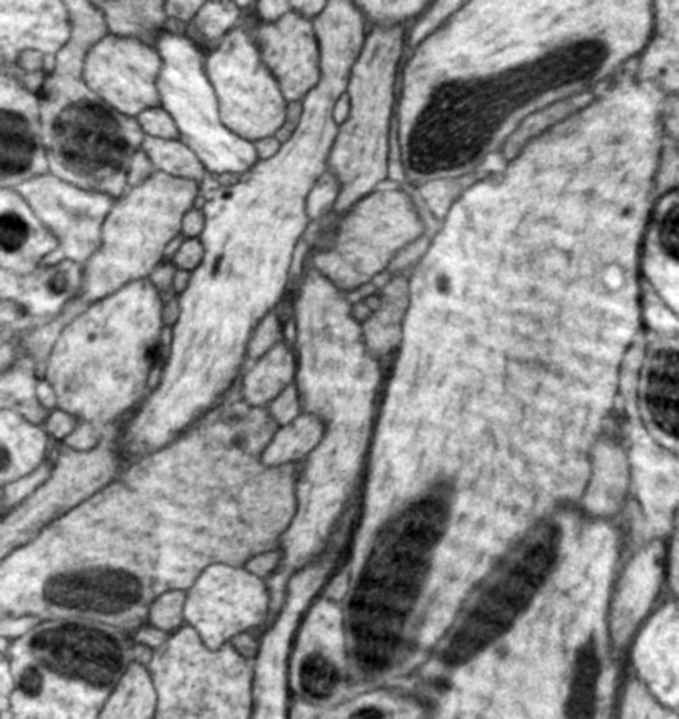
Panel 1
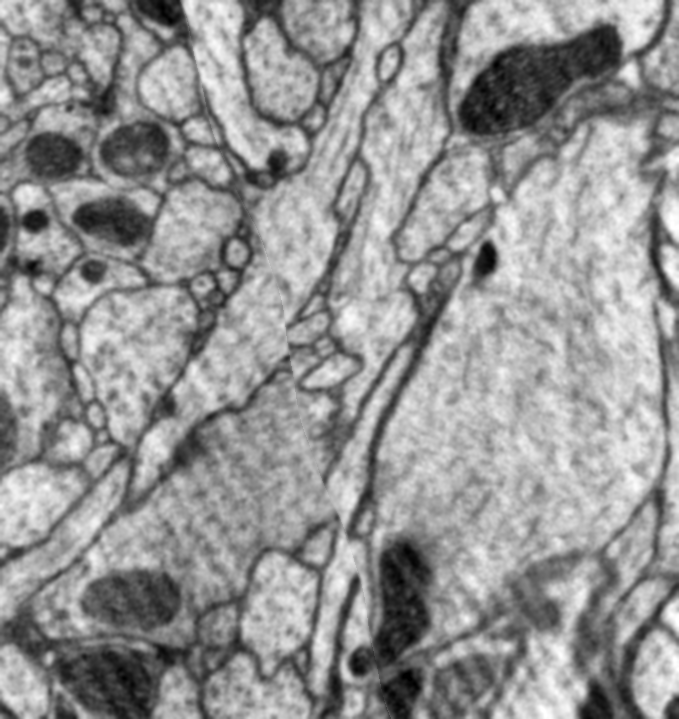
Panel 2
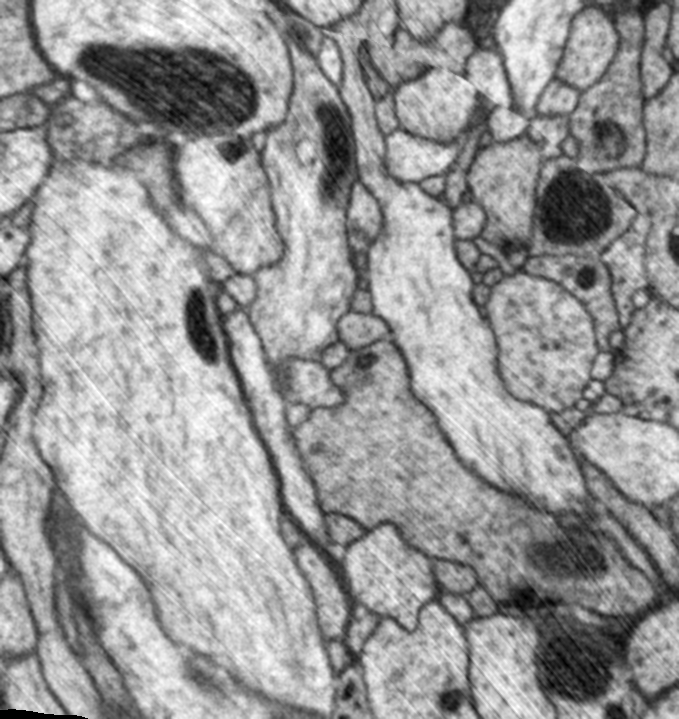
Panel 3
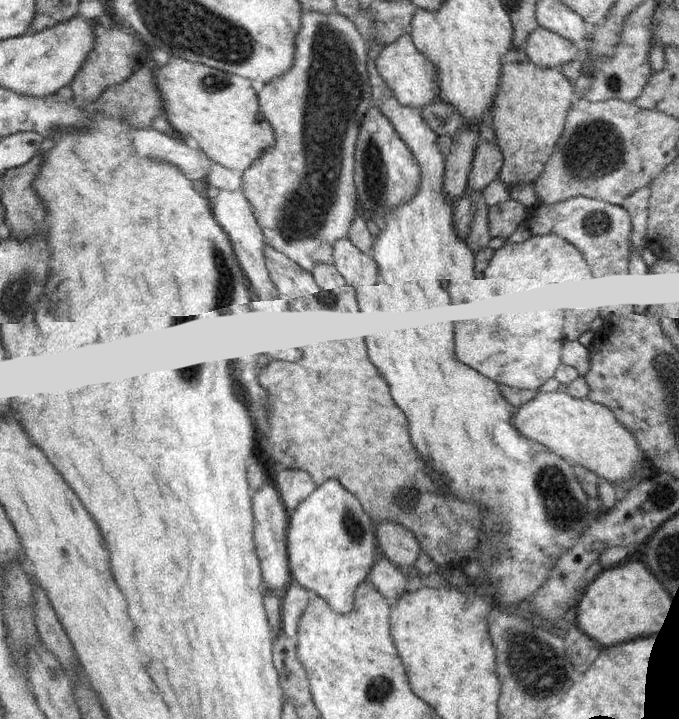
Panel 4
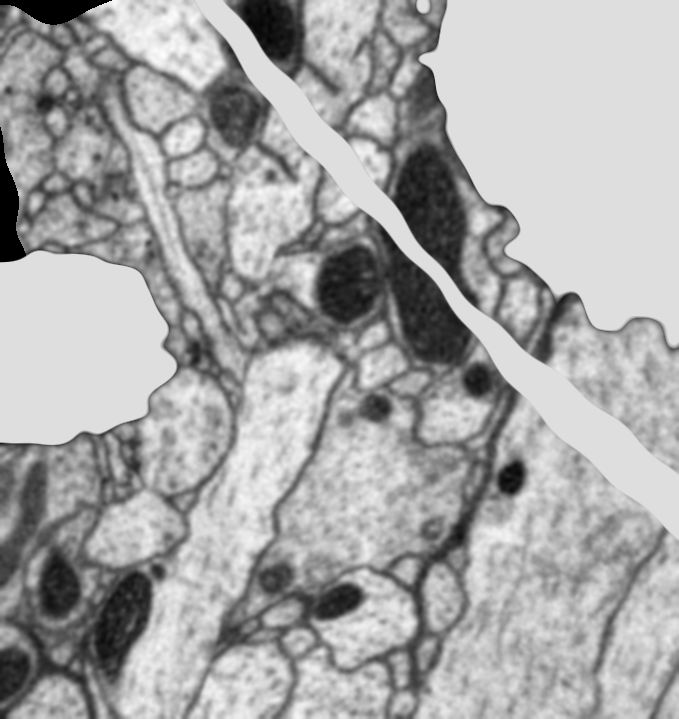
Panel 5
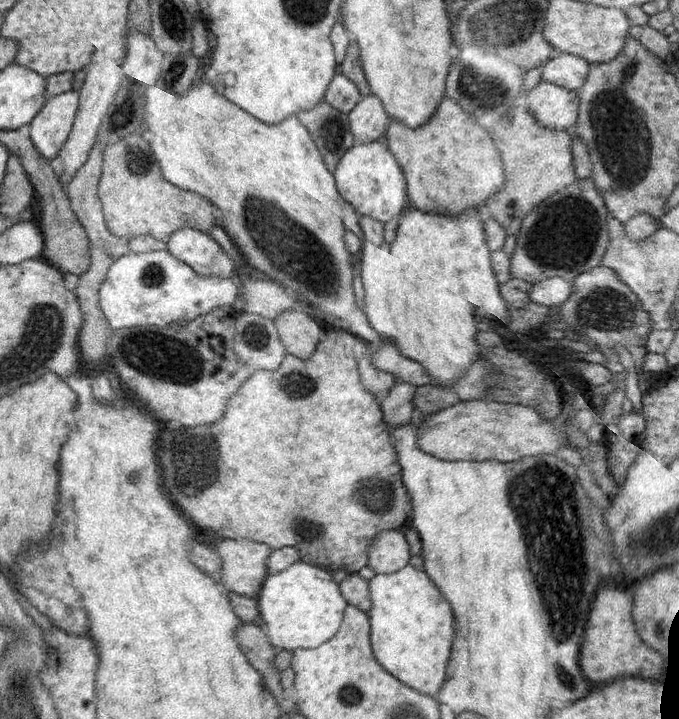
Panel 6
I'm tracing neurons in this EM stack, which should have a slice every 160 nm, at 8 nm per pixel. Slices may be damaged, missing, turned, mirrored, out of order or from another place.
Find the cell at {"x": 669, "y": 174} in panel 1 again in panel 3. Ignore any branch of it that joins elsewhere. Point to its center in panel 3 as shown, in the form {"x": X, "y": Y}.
{"x": 21, "y": 111}

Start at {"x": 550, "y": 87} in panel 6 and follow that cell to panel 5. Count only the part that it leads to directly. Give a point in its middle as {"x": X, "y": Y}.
{"x": 200, "y": 168}

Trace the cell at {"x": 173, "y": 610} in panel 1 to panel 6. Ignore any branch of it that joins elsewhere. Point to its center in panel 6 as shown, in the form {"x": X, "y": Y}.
{"x": 388, "y": 553}

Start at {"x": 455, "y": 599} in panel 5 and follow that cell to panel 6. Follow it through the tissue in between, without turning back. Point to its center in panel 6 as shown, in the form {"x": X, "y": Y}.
{"x": 243, "y": 565}

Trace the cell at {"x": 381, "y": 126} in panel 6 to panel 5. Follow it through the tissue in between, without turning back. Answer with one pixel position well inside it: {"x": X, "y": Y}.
{"x": 378, "y": 116}

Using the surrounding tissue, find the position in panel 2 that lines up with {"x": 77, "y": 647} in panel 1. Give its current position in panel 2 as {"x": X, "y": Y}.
{"x": 116, "y": 668}

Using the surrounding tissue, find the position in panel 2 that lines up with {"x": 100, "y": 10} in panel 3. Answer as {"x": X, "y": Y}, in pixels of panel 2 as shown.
{"x": 591, "y": 12}

